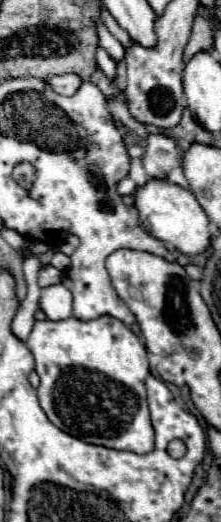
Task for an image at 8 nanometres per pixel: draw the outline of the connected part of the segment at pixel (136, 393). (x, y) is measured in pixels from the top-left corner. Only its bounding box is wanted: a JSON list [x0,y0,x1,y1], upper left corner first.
[26,316,154,454]

